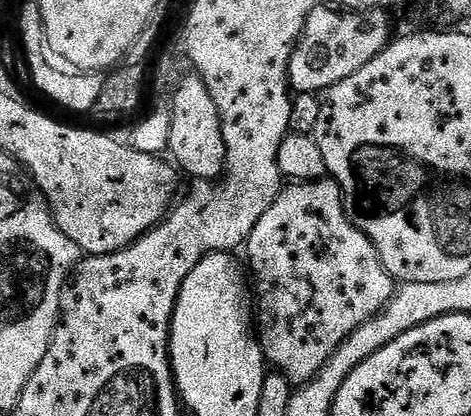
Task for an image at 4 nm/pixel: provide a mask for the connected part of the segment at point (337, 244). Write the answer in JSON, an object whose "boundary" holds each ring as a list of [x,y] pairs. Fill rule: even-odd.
{"boundary":[[[320,178],[310,182],[295,182],[284,187],[279,196],[265,210],[265,214],[261,214],[261,222],[257,222],[257,226],[253,226],[251,237],[248,238],[245,245],[246,252],[248,258],[251,259],[251,268],[255,271],[253,288],[257,293],[257,335],[259,345],[263,347],[266,363],[286,374],[291,379],[292,385],[295,386],[302,386],[308,380],[312,380],[326,366],[329,358],[333,358],[333,354],[343,345],[343,342],[351,337],[353,330],[357,330],[369,318],[377,315],[391,301],[391,297],[397,291],[397,281],[394,276],[389,275],[385,270],[385,266],[375,249],[375,243],[360,228],[354,228],[351,225],[351,220],[343,209],[343,195],[339,185],[330,178]]]}

